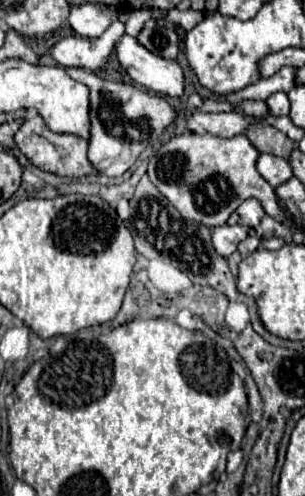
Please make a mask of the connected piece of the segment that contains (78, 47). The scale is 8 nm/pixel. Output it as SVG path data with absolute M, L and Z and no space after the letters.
M115 21L97 39L63 37L61 41L55 43L55 47L51 49L51 55L61 67L81 67L99 75L101 69L111 59L111 53L117 41L123 37L123 33L125 33L125 23Z

